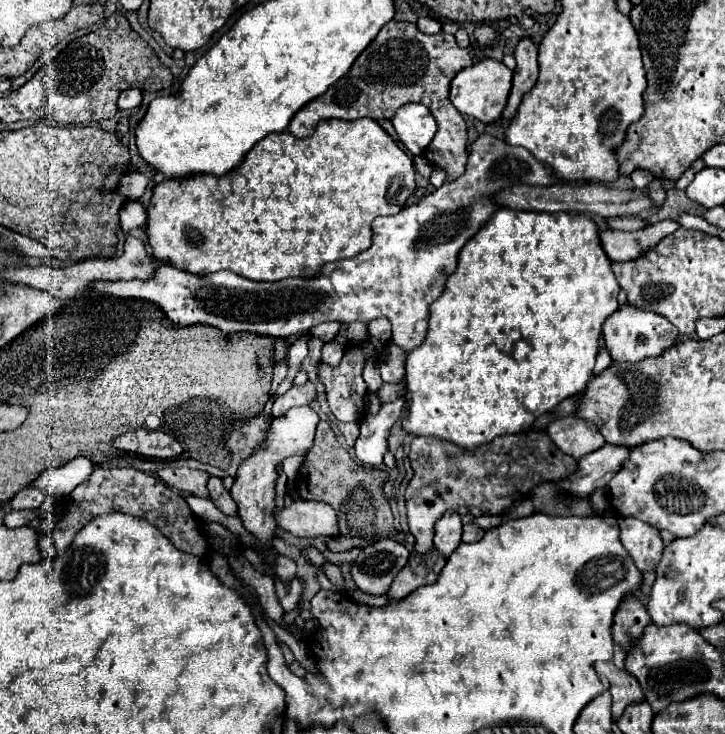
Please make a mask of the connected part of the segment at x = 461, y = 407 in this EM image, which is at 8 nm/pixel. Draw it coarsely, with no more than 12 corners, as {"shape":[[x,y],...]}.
{"shape":[[498,208],[406,358],[474,448],[580,394],[620,286],[592,218]]}

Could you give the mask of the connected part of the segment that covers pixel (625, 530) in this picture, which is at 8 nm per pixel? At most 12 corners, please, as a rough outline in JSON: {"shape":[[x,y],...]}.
{"shape":[[620,518],[620,540],[640,572],[662,556],[658,530]]}

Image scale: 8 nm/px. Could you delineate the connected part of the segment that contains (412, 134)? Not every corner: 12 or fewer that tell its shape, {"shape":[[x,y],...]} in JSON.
{"shape":[[404,104],[392,124],[402,144],[422,154],[438,124],[424,104]]}

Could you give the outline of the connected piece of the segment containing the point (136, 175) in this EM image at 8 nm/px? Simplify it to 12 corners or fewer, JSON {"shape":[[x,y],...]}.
{"shape":[[126,172],[118,190],[130,200],[144,194],[148,178],[140,172]]}

